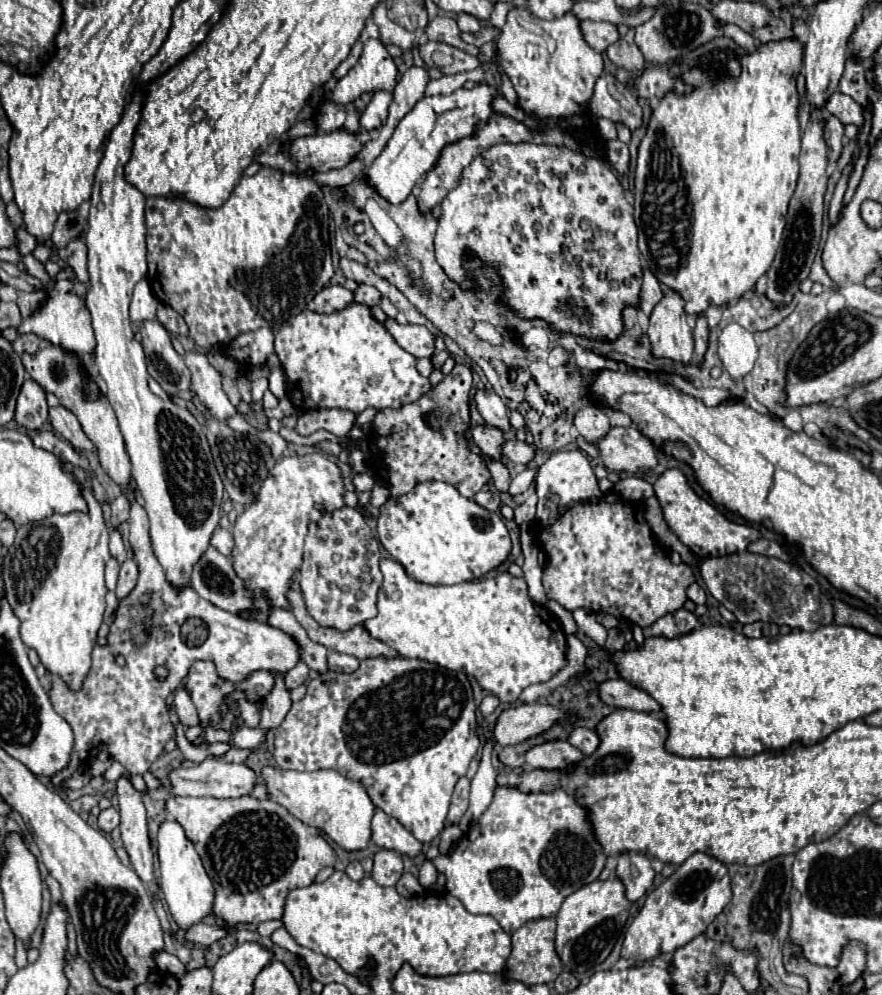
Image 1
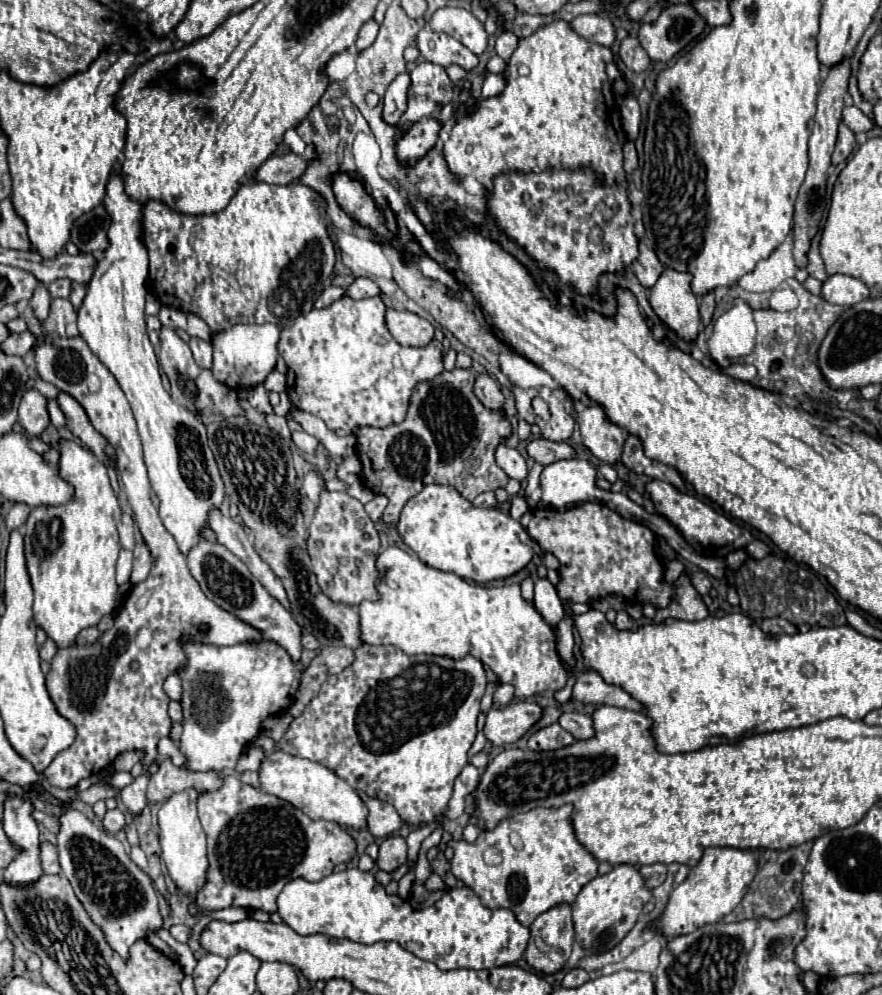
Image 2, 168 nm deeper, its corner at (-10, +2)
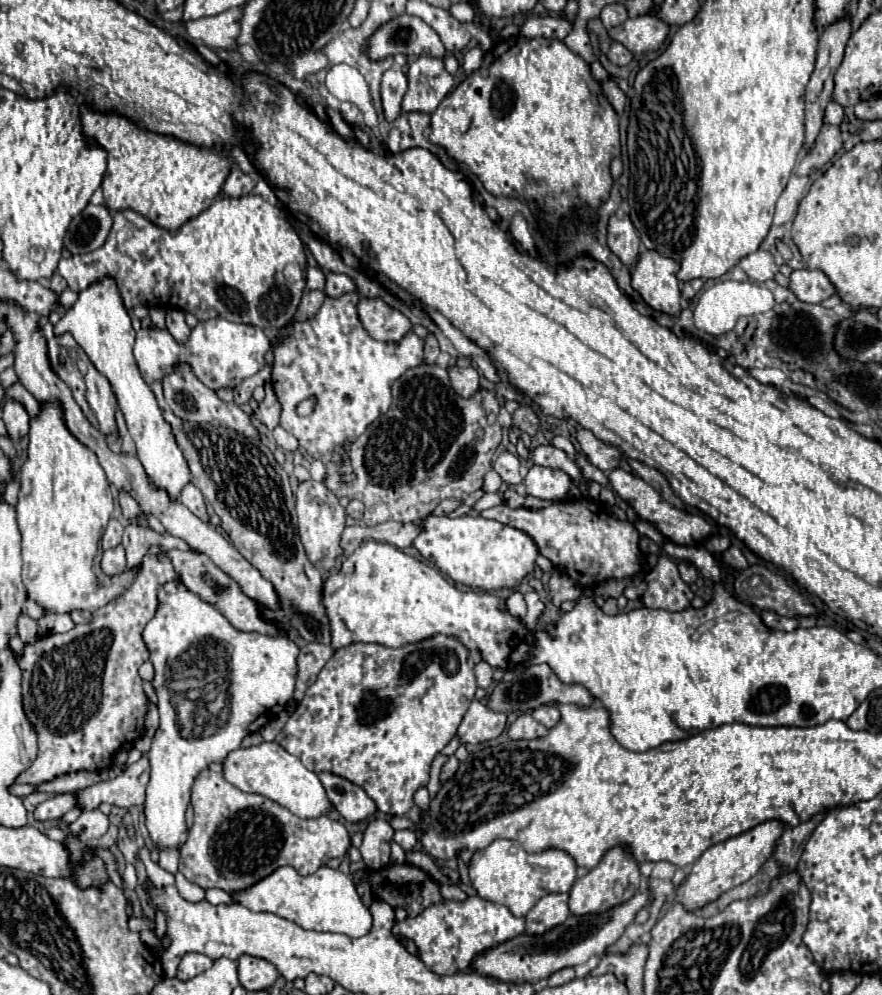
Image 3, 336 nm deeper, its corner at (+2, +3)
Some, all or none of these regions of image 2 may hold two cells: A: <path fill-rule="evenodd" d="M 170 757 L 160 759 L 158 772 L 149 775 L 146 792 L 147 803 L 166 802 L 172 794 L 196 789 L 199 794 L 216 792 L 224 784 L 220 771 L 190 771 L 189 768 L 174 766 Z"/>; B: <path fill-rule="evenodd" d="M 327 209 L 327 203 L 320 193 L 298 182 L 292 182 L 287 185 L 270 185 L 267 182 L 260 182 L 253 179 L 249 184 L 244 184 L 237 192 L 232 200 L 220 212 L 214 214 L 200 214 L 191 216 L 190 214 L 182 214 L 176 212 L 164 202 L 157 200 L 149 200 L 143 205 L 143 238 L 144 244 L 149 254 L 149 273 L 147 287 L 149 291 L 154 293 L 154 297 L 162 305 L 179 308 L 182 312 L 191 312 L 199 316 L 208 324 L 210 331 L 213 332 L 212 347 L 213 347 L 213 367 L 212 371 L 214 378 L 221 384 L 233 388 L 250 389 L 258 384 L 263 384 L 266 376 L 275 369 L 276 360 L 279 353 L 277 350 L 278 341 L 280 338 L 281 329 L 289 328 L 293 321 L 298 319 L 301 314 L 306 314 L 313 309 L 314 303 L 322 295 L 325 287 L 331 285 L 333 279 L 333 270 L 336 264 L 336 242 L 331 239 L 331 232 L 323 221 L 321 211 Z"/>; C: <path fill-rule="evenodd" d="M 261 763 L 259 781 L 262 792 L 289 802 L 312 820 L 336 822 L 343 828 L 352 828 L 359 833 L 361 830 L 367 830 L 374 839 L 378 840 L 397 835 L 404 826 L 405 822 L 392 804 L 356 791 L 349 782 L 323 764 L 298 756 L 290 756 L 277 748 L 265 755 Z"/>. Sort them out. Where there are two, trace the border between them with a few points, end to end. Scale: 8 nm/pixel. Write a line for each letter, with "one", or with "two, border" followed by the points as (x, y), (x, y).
A: one
B: two, border (281, 328), (275, 323), (269, 322), (258, 324), (238, 323), (213, 334)
C: two, border (359, 792), (359, 796), (366, 806), (367, 829)

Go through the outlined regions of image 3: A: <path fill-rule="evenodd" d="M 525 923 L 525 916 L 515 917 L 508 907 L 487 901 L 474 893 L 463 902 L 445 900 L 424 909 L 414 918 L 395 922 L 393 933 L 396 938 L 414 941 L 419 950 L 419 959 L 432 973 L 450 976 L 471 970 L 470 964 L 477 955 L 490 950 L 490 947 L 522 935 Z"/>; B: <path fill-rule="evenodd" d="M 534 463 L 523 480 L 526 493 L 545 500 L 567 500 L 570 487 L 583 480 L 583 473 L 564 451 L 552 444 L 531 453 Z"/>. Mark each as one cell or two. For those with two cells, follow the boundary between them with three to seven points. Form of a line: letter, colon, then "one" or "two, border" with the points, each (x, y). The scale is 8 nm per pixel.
A: one
B: two, border (534, 464), (563, 470), (573, 485)

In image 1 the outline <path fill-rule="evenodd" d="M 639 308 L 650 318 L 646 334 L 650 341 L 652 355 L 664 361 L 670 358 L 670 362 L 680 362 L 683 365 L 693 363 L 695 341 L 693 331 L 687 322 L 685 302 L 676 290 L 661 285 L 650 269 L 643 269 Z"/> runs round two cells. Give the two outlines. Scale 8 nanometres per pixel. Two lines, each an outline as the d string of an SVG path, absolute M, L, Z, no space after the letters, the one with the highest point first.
M643 269L641 279L639 308L643 310L646 316L650 316L652 309L656 303L660 302L661 295L664 295L663 285L656 279L656 275L652 274L650 269Z
M663 287L664 295L661 295L660 302L656 303L650 313L650 322L646 334L650 341L651 352L655 358L664 359L670 362L680 362L683 365L693 363L695 341L693 331L687 322L687 313L685 312L685 302L672 288Z

